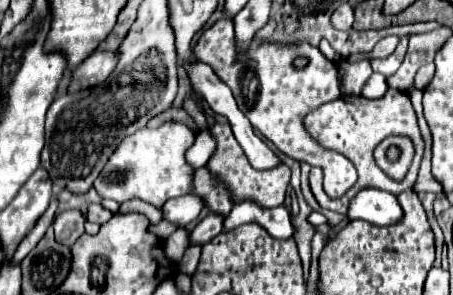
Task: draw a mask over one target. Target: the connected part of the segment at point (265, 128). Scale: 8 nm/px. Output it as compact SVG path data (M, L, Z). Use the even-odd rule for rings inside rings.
M220 19L200 35L194 53L202 63L208 63L214 73L232 89L238 107L250 119L254 129L270 139L284 155L298 161L308 161L310 165L320 165L320 169L324 171L324 179L332 177L338 183L344 181L344 193L350 189L352 183L356 183L354 165L344 155L320 147L320 143L312 139L310 133L304 129L304 115L308 115L312 109L318 109L322 103L334 101L342 95L338 67L336 63L328 61L318 47L310 45L308 41L262 41L260 45L252 45L248 51L238 53L232 19ZM296 57L308 57L308 67L288 67Z

